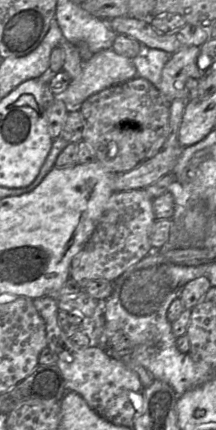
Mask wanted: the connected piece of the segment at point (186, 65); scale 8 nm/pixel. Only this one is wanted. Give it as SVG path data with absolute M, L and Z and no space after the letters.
M185 47L171 55L162 70L159 91L167 102L174 99L189 101L190 89L187 87L189 78L199 79L200 71L197 58L200 47Z

